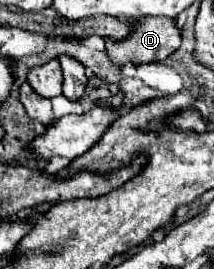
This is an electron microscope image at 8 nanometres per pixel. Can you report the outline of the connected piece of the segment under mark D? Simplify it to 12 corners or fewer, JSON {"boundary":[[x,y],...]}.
{"boundary":[[174,20],[132,22],[126,40],[106,40],[110,60],[162,62],[182,42]]}

